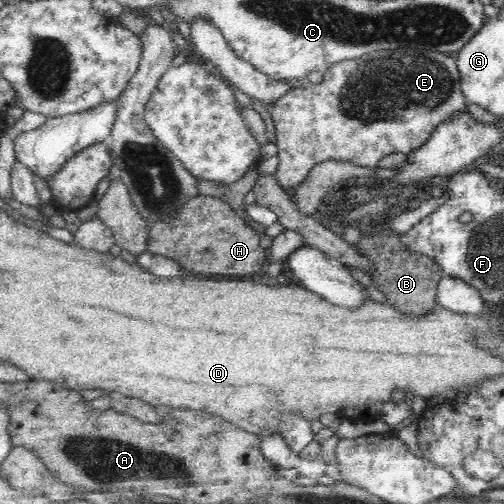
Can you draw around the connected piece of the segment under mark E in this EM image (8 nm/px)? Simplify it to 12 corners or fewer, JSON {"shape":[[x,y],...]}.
{"shape":[[374,51],[274,103],[282,188],[466,109],[454,55]]}

